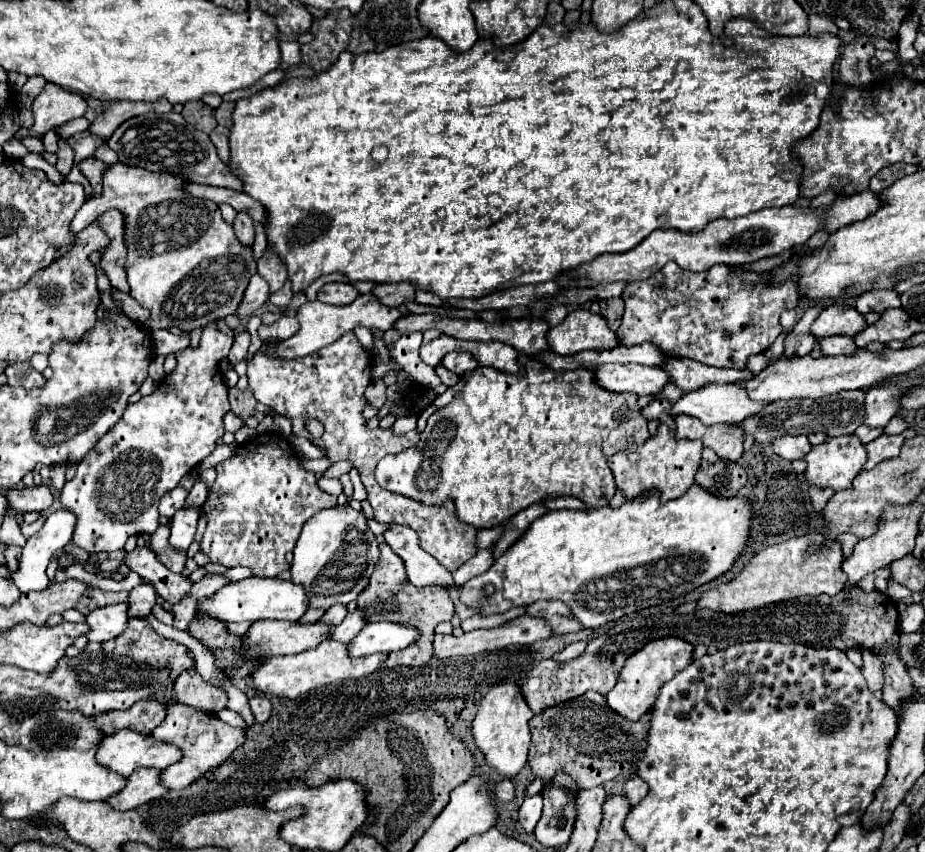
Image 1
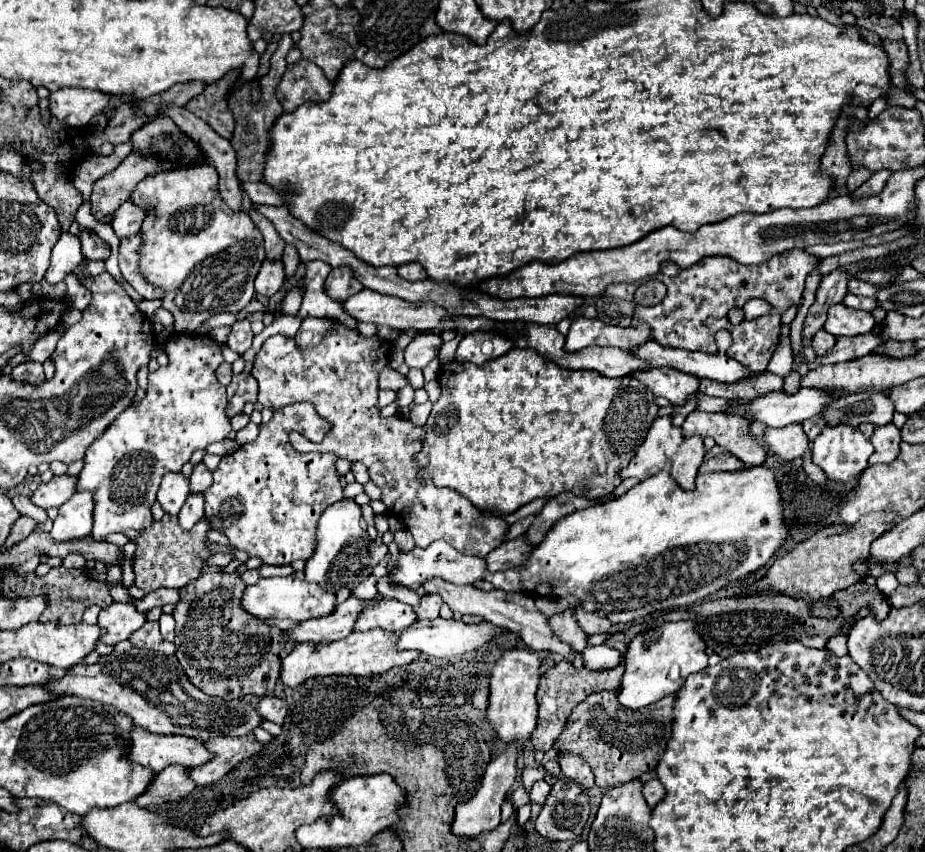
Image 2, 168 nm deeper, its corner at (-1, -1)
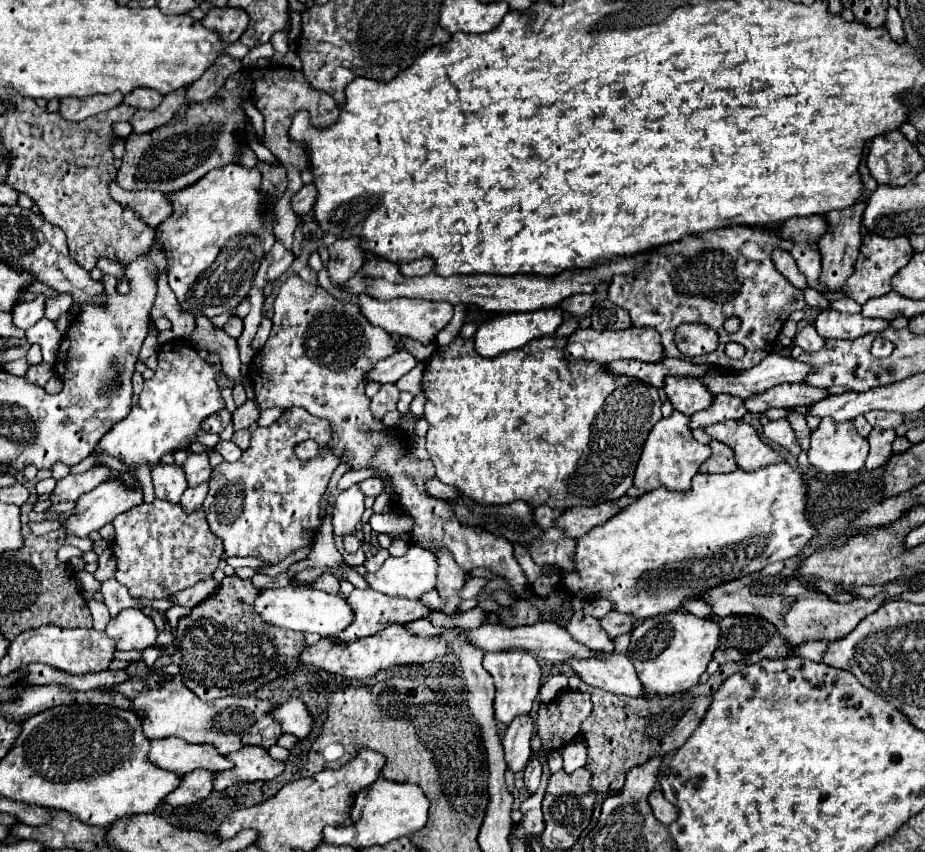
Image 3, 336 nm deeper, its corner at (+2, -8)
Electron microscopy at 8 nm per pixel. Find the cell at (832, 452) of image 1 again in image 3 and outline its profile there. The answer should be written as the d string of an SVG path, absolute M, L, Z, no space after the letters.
M822 419L816 431L812 431L812 443L808 451L810 465L814 465L822 473L856 473L864 467L868 457L868 441L858 435L852 421L836 423L830 419Z

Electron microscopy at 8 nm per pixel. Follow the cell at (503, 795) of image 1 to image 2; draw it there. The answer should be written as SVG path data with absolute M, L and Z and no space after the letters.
M519 786L515 792L509 794L509 800L515 804L515 806L525 806L525 804L531 804L531 798L527 794L527 790L523 786Z

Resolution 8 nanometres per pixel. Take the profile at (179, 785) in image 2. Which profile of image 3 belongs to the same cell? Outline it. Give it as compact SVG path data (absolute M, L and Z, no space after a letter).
M196 769L190 771L188 775L182 775L180 785L164 799L164 803L172 807L180 807L206 799L212 793L212 777L214 773L206 769Z

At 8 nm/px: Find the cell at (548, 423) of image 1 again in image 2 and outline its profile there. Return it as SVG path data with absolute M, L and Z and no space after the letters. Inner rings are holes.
M511 348L507 354L491 360L491 362L485 362L483 366L475 366L471 362L461 364L461 362L451 360L439 368L437 380L441 384L441 396L433 404L433 412L427 420L427 434L425 434L423 450L417 454L417 462L421 468L419 474L423 478L433 480L435 486L449 486L449 488L461 492L479 510L495 510L497 514L511 514L535 498L553 498L561 492L573 492L575 496L585 496L589 500L599 500L599 498L609 496L621 484L619 472L623 470L623 462L629 462L635 456L637 446L645 440L645 434L647 434L649 426L653 424L657 410L659 410L651 390L647 390L647 386L643 386L637 378L631 378L631 376L607 378L607 376L603 376L599 372L591 372L591 370L565 370L565 368L559 368L549 358L535 354L535 350L531 350L531 348L523 348L523 350ZM605 426L613 426L615 428L613 434L607 434ZM609 436L623 436L625 438L623 442L627 442L627 450L623 452L621 446L615 446Z

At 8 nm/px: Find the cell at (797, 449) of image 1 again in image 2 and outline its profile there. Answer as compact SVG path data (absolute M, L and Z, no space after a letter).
M791 424L785 428L767 428L765 442L769 450L773 450L783 460L793 460L803 456L809 446L809 438L805 436L801 424Z

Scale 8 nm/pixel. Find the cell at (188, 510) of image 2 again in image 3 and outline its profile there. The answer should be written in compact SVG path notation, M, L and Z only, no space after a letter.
M204 483L204 485L198 485L198 487L188 487L188 489L184 491L184 495L182 495L182 501L180 501L182 509L184 509L186 513L194 513L196 509L202 507L206 493L208 493L208 485L206 485L206 483Z

